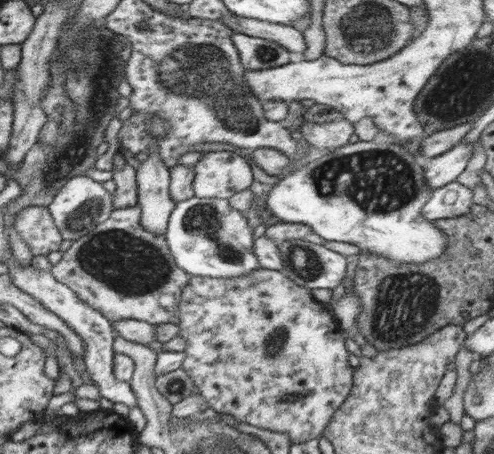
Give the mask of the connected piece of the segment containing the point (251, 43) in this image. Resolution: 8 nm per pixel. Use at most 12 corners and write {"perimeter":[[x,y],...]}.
{"perimeter":[[234,32],[245,71],[284,66],[291,52],[269,39]]}

